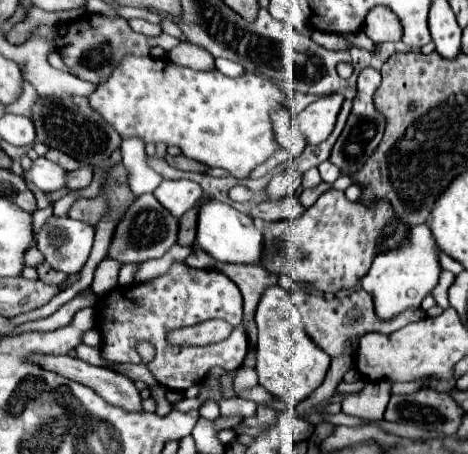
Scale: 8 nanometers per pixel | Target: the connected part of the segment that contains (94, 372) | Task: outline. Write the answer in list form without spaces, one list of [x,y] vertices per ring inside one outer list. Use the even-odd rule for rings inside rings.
[[[34,355],[32,357],[40,367],[50,369],[62,377],[78,381],[94,389],[104,401],[116,405],[124,411],[144,411],[142,397],[134,381],[118,371],[90,365],[82,359],[72,359],[68,355]]]

